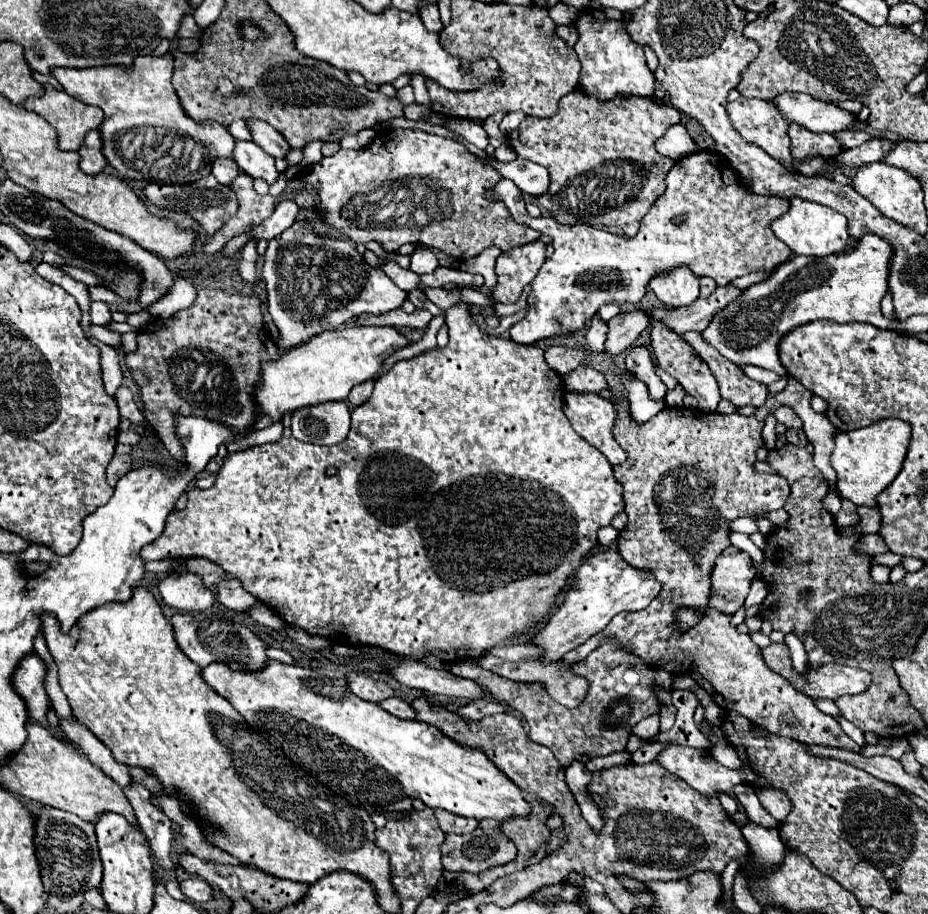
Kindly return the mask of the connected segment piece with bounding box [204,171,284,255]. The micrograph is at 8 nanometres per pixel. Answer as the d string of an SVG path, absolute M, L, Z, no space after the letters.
M240 171L236 175L236 179L232 181L232 191L238 195L238 213L234 217L228 219L228 223L222 225L222 231L216 231L214 235L208 237L208 241L204 243L204 253L206 255L214 255L220 251L220 247L242 233L252 231L254 227L258 227L264 219L268 219L276 205L282 201L284 195L258 195L252 187L252 177L246 175L244 171Z

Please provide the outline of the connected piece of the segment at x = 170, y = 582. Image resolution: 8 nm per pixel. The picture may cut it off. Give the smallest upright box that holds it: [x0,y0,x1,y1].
[160,575,216,611]

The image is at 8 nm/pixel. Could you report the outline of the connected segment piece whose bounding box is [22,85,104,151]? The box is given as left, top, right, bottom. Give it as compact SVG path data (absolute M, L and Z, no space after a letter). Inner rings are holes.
M44 85L44 95L38 97L38 99L26 99L22 103L22 107L26 111L34 111L38 113L40 117L44 117L58 133L58 149L60 151L78 151L78 147L82 145L86 133L90 129L96 129L100 127L100 123L104 121L104 113L102 109L94 107L94 105L86 105L74 97L70 97L68 93L52 87L52 85Z

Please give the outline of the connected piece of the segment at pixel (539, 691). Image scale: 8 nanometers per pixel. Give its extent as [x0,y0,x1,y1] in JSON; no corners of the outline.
[450,641,672,767]

